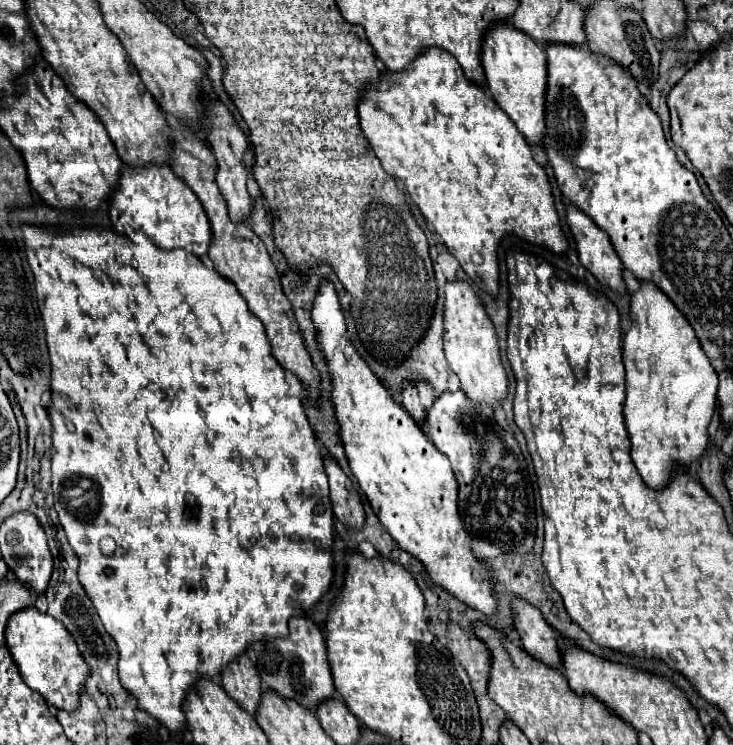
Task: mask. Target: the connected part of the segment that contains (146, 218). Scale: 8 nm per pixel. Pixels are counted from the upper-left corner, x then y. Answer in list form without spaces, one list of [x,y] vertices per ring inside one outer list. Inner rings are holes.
[[[123,165],[119,185],[109,197],[111,223],[118,233],[129,235],[135,243],[155,243],[161,249],[181,247],[193,251],[197,257],[205,255],[211,243],[209,219],[197,195],[189,191],[183,179],[173,175],[169,167],[127,167]]]

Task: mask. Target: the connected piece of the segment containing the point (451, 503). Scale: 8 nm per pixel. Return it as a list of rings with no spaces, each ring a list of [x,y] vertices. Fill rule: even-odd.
[[[329,279],[319,281],[311,307],[311,323],[315,327],[317,347],[329,369],[331,403],[351,473],[359,481],[379,521],[401,549],[425,563],[429,577],[437,585],[485,615],[495,613],[487,569],[471,553],[471,537],[459,519],[457,481],[449,459],[429,441],[401,403],[391,397],[347,339],[345,317]]]

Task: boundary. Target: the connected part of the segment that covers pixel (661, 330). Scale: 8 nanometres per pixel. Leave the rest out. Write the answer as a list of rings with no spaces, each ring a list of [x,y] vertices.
[[[641,283],[639,291],[631,293],[629,307],[631,327],[623,335],[623,363],[627,371],[625,379],[625,427],[631,437],[631,457],[649,487],[663,487],[671,477],[673,463],[685,463],[685,467],[699,459],[709,445],[707,427],[711,423],[715,405],[717,405],[717,373],[713,371],[707,355],[701,351],[697,343],[697,335],[693,335],[693,327],[689,321],[669,303],[669,297],[663,295],[659,287],[653,283]]]

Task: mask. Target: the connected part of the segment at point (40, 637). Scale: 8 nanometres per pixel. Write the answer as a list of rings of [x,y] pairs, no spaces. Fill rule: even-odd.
[[[25,607],[9,617],[5,639],[23,681],[33,691],[41,693],[45,701],[53,707],[73,711],[77,707],[79,693],[89,673],[89,667],[83,661],[73,635],[65,631],[65,625],[53,619],[51,615],[41,613],[37,607]]]

